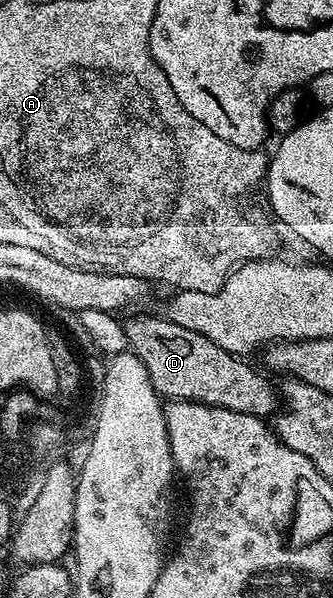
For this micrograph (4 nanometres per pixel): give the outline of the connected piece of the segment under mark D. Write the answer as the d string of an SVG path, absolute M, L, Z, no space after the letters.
M162 314L127 319L124 327L129 351L144 362L150 385L158 391L159 397L167 401L191 400L263 418L273 417L279 411L279 389L275 385L273 388L252 365L245 364L247 361L243 357L232 355L216 346L216 342L192 330L184 330L184 326L176 326L176 322L167 320Z

